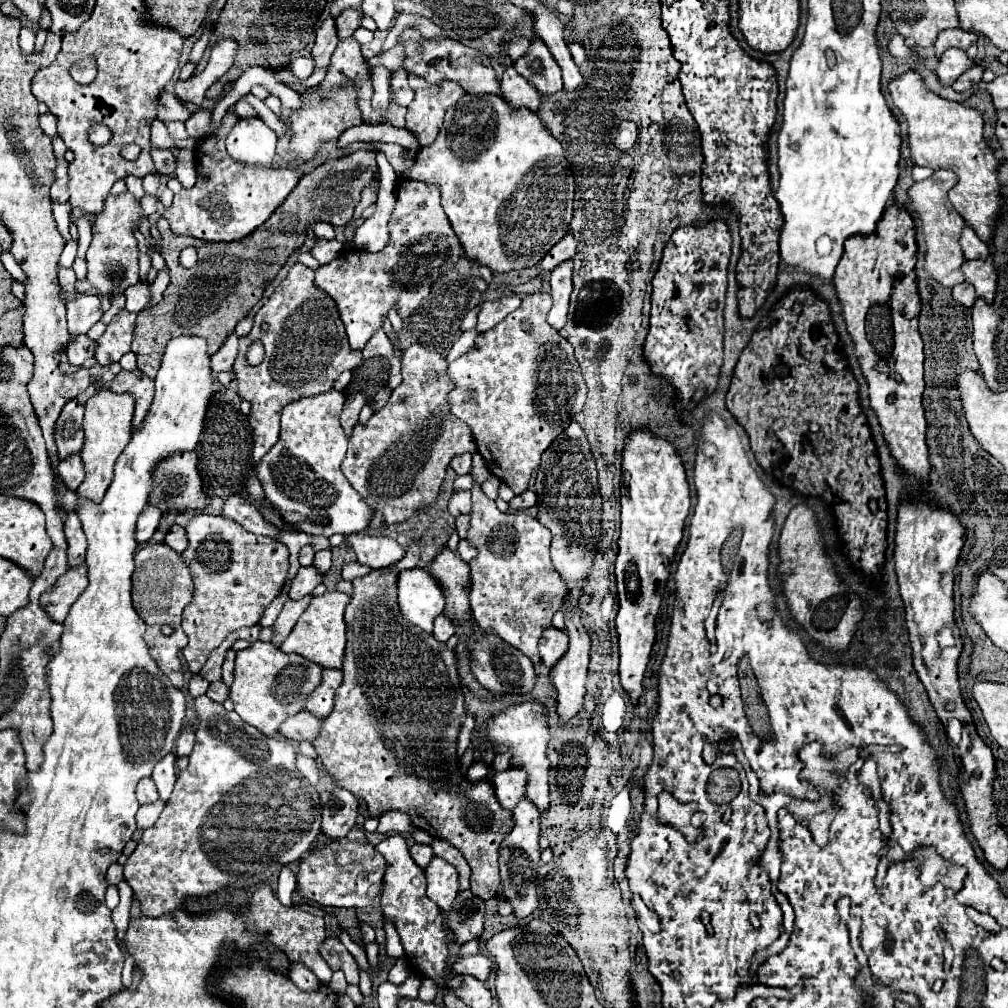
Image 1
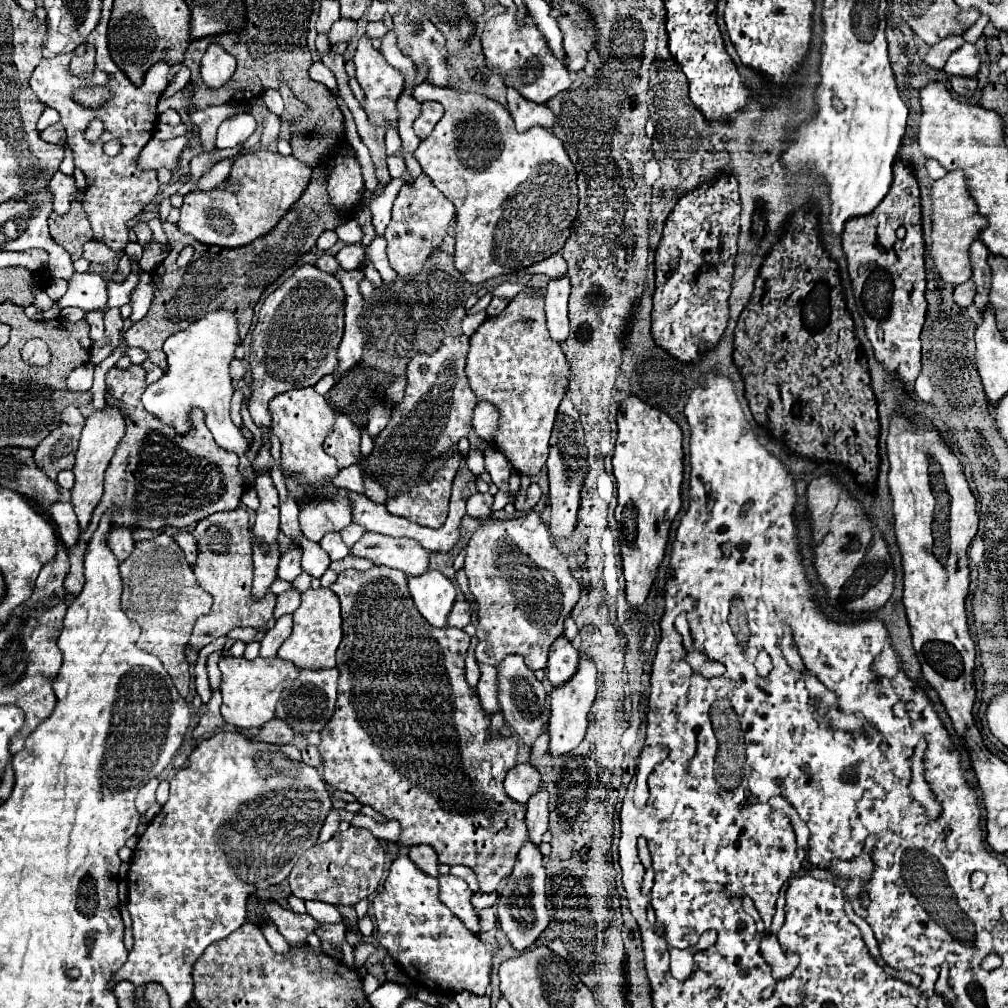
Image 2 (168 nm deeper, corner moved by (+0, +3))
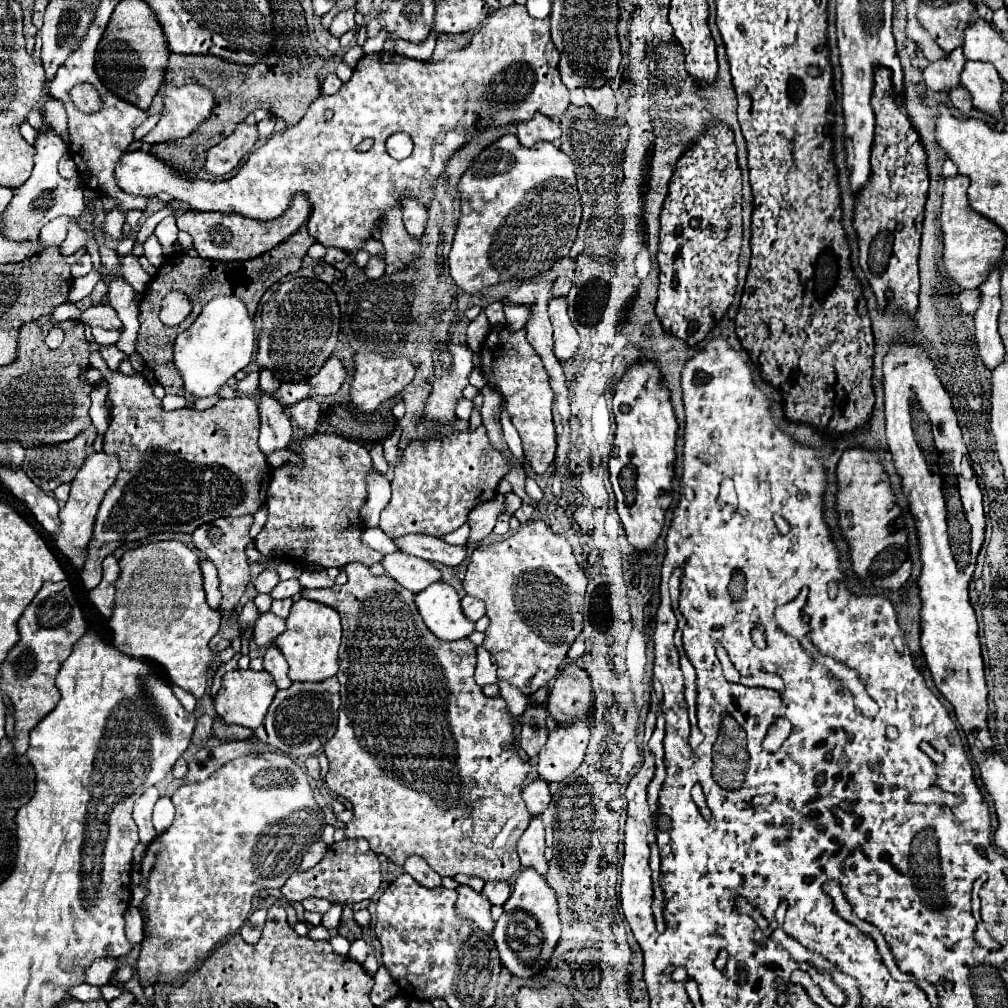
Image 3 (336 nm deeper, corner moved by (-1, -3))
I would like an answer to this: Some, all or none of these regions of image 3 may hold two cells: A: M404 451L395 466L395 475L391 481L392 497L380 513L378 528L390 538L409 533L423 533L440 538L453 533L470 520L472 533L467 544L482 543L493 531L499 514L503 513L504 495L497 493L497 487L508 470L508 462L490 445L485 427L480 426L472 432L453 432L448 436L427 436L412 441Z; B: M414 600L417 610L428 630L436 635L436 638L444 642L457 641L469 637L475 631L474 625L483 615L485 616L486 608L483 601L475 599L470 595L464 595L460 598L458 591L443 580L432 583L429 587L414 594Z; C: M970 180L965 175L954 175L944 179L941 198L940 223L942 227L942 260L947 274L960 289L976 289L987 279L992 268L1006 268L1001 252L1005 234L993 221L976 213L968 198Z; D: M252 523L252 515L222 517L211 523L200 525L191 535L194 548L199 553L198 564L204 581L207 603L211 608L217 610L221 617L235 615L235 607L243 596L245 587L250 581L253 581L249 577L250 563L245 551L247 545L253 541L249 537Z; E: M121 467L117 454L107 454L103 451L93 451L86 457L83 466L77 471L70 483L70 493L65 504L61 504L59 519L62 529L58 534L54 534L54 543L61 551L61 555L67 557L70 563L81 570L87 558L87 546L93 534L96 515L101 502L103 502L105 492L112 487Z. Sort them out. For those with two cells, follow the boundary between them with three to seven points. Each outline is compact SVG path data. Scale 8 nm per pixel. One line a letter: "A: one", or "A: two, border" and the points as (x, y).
A: two, border (497, 493), (492, 498), (479, 502), (468, 513), (468, 519)
B: two, border (460, 598), (462, 613), (473, 624)
C: one
D: two, border (199, 555), (205, 556), (214, 565), (217, 572), (218, 588), (221, 595), (216, 609)
E: one

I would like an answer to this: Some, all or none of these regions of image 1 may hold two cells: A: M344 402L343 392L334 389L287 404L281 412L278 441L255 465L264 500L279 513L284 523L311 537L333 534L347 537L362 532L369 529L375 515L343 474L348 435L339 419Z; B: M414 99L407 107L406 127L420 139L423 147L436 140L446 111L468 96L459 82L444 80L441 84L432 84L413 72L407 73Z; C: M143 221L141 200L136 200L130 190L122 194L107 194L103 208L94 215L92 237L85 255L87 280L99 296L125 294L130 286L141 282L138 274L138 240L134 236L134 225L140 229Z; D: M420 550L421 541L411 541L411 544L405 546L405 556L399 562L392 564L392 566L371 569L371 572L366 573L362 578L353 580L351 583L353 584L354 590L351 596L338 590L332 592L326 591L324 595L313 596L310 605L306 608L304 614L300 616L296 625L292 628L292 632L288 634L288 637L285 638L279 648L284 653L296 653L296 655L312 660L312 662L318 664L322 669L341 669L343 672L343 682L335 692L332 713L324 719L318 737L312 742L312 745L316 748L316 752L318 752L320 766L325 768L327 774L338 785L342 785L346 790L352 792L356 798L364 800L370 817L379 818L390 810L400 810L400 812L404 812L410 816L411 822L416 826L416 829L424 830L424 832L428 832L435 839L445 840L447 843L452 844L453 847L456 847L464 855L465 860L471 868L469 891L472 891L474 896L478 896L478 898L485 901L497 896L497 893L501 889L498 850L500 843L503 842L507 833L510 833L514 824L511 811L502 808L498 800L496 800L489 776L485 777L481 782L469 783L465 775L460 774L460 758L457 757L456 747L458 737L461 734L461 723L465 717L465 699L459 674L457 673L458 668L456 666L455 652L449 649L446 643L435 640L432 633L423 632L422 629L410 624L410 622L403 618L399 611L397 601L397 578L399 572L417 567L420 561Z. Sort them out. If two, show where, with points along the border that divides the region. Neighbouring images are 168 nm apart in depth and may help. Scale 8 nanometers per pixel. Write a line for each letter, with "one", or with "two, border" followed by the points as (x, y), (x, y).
A: one
B: one
C: one
D: two, border (351, 596), (344, 612), (346, 645), (341, 668)

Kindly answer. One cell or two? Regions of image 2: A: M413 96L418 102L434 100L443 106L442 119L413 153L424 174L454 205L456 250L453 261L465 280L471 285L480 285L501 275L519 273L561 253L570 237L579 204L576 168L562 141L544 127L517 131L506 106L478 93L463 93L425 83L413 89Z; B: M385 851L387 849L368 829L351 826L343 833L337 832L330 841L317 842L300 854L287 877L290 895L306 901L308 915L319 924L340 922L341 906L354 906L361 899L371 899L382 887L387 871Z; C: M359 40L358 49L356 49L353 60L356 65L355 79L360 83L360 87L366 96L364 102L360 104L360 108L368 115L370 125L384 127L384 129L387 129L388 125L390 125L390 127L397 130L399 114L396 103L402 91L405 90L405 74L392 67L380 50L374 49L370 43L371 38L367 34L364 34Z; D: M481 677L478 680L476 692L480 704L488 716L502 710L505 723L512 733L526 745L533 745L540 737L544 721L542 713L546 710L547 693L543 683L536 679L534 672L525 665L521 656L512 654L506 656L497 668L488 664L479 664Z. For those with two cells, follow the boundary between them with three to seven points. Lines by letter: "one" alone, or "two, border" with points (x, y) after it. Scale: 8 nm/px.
A: one
B: two, border (306, 902), (309, 899), (315, 899), (328, 902), (338, 908)
C: one
D: two, border (497, 668), (497, 698), (501, 709)

